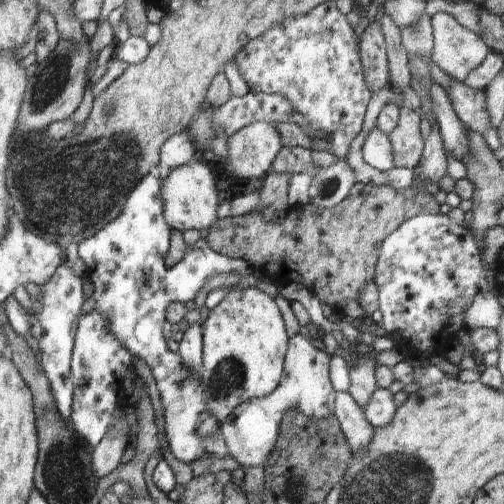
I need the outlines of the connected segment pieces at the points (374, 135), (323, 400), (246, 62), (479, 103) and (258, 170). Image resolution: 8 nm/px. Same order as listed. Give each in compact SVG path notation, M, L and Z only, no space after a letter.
M376 126L363 142L363 159L378 170L390 170L394 167L392 149L389 135Z
M300 333L289 338L284 359L283 375L278 386L262 398L251 398L239 404L222 421L222 432L229 454L241 464L242 468L260 467L277 441L278 426L285 410L300 410L315 419L328 417L333 413L336 391L329 379L330 357L320 348L312 346Z
M328 1L310 9L304 16L286 17L279 25L252 39L235 54L236 66L251 93L279 94L287 98L293 110L306 118L312 130L326 132L329 151L338 159L344 159L350 143L362 130L365 112L373 95L364 80L358 42L345 14L336 8L335 1Z
M452 79L444 90L466 128L481 134L492 127L486 112L486 97L482 89L472 89L463 82Z
M264 121L250 123L227 139L225 171L248 180L266 176L282 148L277 127Z

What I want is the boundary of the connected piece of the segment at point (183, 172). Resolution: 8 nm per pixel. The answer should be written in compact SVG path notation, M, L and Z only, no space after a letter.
M204 159L192 160L185 165L177 166L161 181L161 197L163 198L163 217L171 229L181 232L188 229L210 229L211 224L218 220L218 195L213 176L213 165Z

